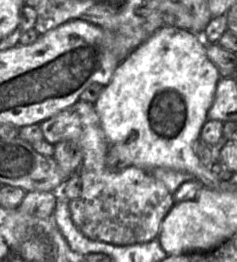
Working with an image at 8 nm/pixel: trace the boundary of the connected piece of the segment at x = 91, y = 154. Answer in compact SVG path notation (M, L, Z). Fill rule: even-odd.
M78 101L40 123L44 140L52 145L74 141L82 151L79 167L81 192L69 202L71 218L87 238L108 244L127 246L150 242L158 238L161 224L173 207L174 198L165 184L150 171L130 166L120 172L107 169L105 160L111 148L102 129L94 105Z

